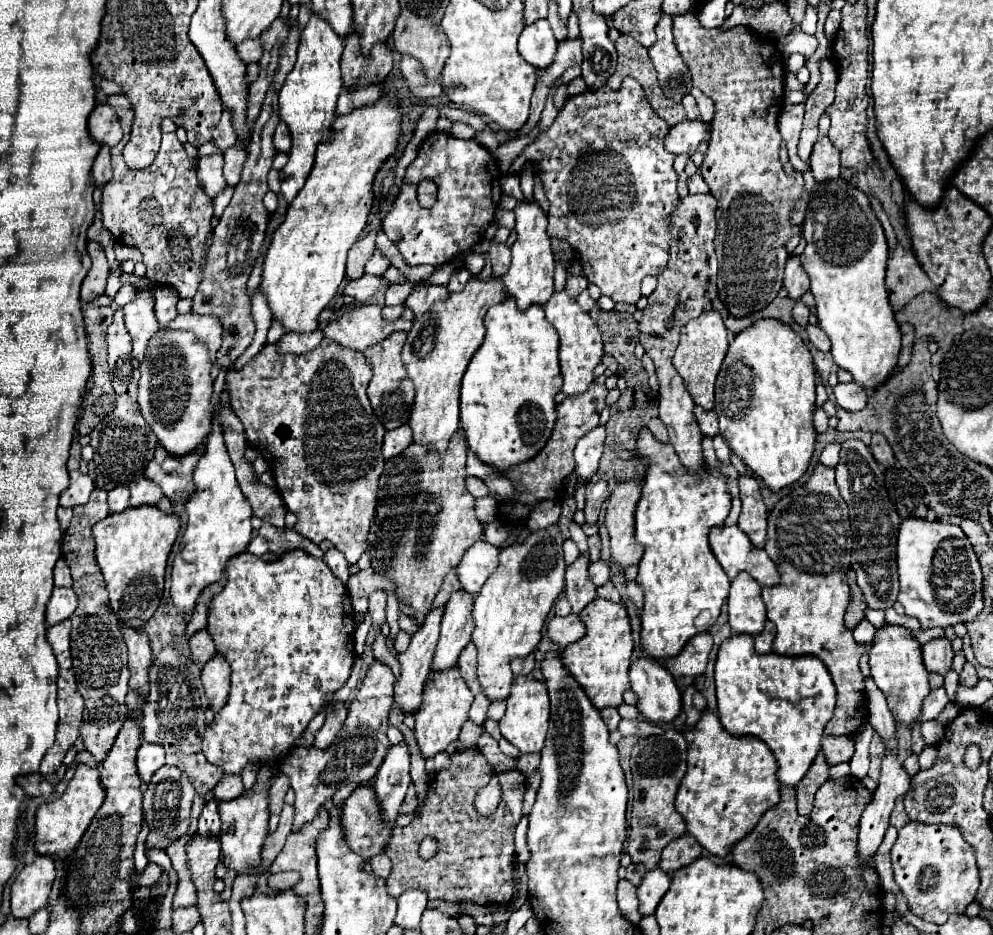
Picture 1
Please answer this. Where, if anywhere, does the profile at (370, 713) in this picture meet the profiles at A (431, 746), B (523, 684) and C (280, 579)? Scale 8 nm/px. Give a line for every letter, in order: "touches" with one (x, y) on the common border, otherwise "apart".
A: apart
B: apart
C: touches (287, 755)

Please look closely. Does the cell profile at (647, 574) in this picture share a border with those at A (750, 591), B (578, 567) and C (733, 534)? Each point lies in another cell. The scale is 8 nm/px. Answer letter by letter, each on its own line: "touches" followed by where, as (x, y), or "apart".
A: touches (729, 590)
B: apart
C: touches (713, 553)

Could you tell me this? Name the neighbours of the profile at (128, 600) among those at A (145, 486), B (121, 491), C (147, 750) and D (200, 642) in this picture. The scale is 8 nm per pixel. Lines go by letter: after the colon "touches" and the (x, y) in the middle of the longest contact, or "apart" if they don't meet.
A: touches (142, 505)
B: touches (120, 511)
C: apart
D: apart

